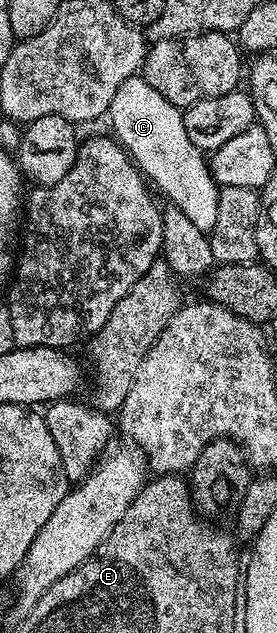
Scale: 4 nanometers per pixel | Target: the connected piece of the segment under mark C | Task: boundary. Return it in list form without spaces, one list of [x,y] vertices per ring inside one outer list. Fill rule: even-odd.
[[[139,74],[129,77],[115,90],[107,111],[116,141],[128,151],[137,169],[159,194],[161,192],[169,198],[170,205],[186,213],[195,228],[209,234],[213,231],[219,210],[220,187],[211,173],[204,151],[195,148],[188,139],[182,116],[180,107],[159,95]]]

